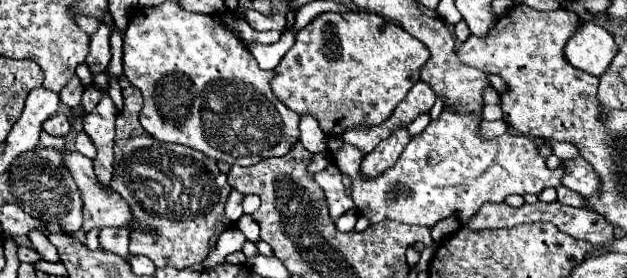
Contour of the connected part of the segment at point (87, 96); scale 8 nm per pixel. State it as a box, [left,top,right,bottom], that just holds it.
[80,85,102,111]

